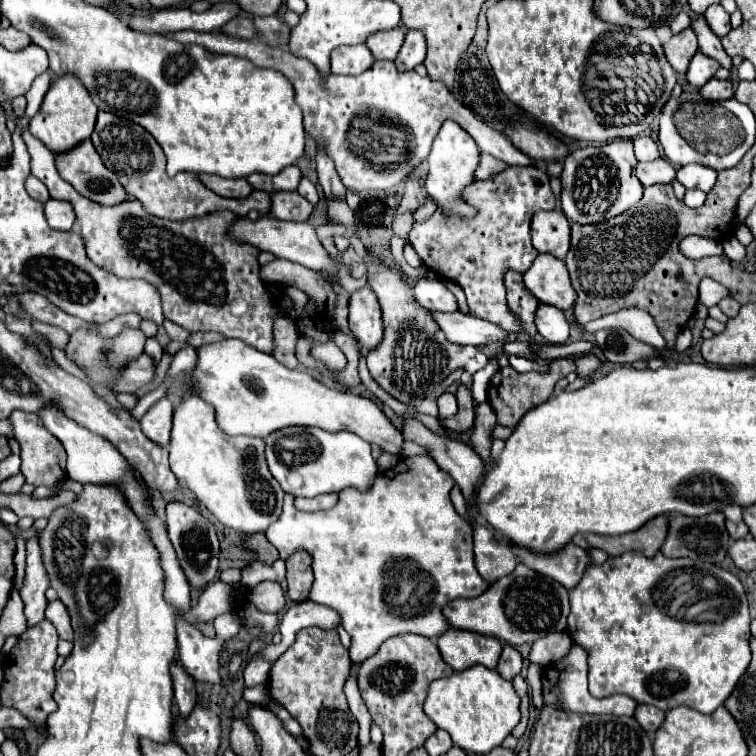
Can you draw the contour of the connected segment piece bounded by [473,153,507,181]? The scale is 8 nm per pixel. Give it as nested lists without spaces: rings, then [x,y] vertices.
[[[483,153],[483,155],[481,155],[481,161],[479,161],[479,167],[475,169],[475,175],[473,175],[473,177],[475,177],[477,181],[479,181],[479,179],[489,179],[489,177],[501,173],[503,169],[507,169],[507,165],[503,165],[503,161],[499,161],[499,159]]]

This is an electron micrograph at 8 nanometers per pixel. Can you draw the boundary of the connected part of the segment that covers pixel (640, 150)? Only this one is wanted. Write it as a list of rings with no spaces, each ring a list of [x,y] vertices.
[[[637,137],[633,139],[633,145],[635,145],[635,157],[639,161],[655,161],[661,157],[659,145],[651,137]]]

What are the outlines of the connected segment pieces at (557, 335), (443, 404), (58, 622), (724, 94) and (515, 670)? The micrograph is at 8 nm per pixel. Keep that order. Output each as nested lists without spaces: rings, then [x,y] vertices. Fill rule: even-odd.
[[[543,303],[535,313],[535,325],[547,343],[565,343],[569,339],[569,323],[561,309]]]
[[[443,393],[439,397],[437,405],[439,405],[439,417],[443,417],[443,419],[457,413],[457,399],[455,399],[453,393]]]
[[[57,599],[57,601],[51,601],[45,609],[45,617],[55,625],[57,633],[61,639],[67,639],[67,641],[73,641],[73,629],[71,629],[71,621],[67,617],[67,609],[65,605]]]
[[[711,79],[707,85],[701,87],[701,95],[705,99],[731,99],[735,95],[733,83],[731,81],[721,81],[721,79]]]
[[[505,645],[503,647],[503,653],[501,653],[501,659],[499,659],[499,665],[497,665],[497,671],[501,677],[505,677],[507,681],[511,681],[515,675],[519,675],[521,671],[521,653],[511,647],[511,645]]]

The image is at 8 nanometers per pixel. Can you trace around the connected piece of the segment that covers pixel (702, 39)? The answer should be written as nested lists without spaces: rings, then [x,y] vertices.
[[[699,15],[697,19],[691,19],[691,27],[693,27],[693,31],[695,31],[697,39],[699,39],[699,49],[701,49],[705,55],[717,59],[717,61],[721,63],[721,67],[731,69],[733,63],[731,63],[731,59],[727,57],[721,41],[719,41],[719,37],[709,29],[705,17]]]

